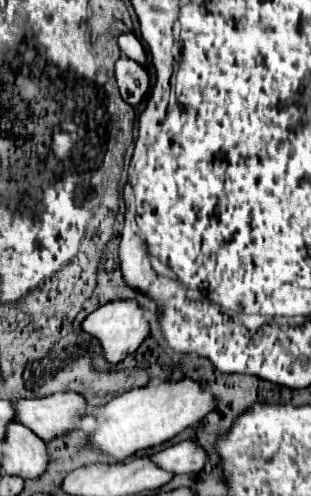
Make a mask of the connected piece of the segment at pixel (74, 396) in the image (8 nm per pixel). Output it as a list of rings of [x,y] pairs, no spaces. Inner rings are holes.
[[[54,393],[42,399],[26,399],[14,403],[18,421],[32,429],[44,441],[72,433],[86,415],[88,401],[82,393]]]

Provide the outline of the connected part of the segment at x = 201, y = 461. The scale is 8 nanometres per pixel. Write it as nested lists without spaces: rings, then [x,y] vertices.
[[[186,439],[186,441],[180,441],[176,445],[166,447],[160,453],[154,453],[152,459],[156,465],[162,465],[162,469],[166,469],[174,475],[180,475],[180,473],[202,471],[206,461],[208,461],[208,453],[198,441]]]

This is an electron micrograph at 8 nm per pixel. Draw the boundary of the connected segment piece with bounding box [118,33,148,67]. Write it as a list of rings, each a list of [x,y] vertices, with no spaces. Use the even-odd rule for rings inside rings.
[[[124,33],[124,35],[118,37],[118,43],[120,43],[120,49],[122,49],[122,55],[126,55],[132,61],[140,63],[142,67],[148,65],[148,57],[146,57],[146,51],[144,51],[144,45],[138,41],[136,35]]]

